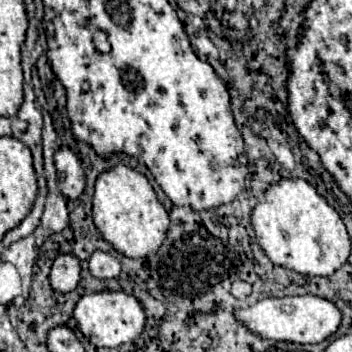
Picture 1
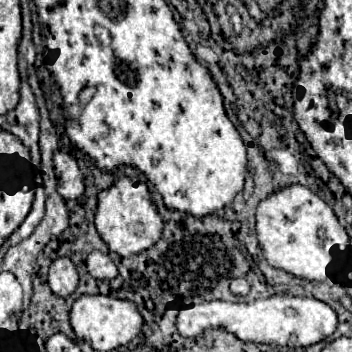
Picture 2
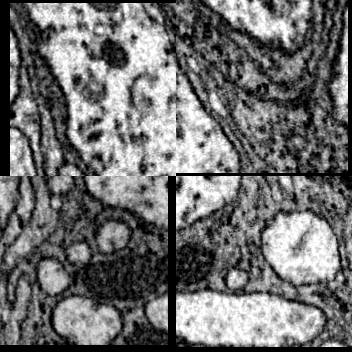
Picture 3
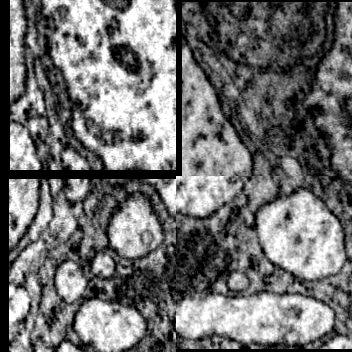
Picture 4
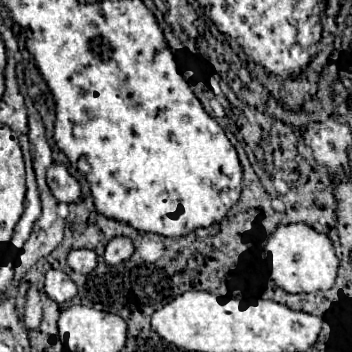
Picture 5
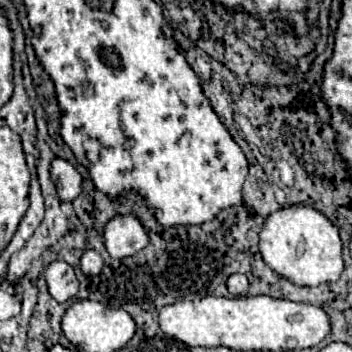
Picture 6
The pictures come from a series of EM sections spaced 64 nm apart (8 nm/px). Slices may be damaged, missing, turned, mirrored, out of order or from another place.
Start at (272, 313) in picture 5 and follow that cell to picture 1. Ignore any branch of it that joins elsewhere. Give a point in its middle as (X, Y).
(309, 319)

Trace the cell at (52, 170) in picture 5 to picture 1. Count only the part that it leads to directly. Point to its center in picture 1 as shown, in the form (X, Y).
(71, 177)

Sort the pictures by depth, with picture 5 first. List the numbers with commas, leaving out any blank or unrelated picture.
5, 3, 6, 4, 2, 1

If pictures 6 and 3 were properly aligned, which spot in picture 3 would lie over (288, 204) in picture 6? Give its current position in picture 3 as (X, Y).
(287, 199)

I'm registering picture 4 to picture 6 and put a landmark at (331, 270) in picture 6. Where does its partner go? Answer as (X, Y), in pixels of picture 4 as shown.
(331, 266)

